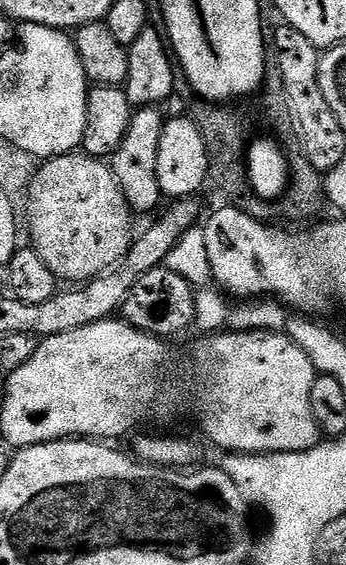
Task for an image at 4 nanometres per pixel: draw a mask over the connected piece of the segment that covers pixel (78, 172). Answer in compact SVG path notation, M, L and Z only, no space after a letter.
M75 151L72 153L65 153L63 157L51 157L43 160L37 166L37 173L30 183L28 190L28 200L30 202L24 205L24 212L30 217L30 240L32 247L44 259L44 263L48 263L48 267L52 267L55 275L66 283L85 283L91 277L97 277L108 267L116 264L120 258L125 257L126 252L130 249L132 244L132 232L130 233L130 217L132 218L132 210L130 204L124 199L124 191L120 187L120 183L116 179L113 168L105 160L90 157L85 151Z

